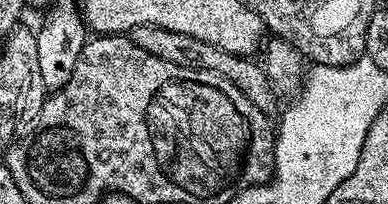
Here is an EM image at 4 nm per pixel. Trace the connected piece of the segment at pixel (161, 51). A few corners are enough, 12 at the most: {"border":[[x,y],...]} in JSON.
{"border":[[141,25],[145,53],[224,75],[270,116],[277,92],[254,58],[225,53],[189,33]]}

